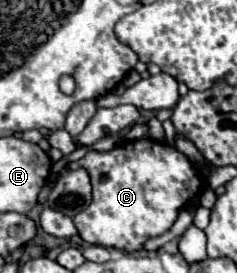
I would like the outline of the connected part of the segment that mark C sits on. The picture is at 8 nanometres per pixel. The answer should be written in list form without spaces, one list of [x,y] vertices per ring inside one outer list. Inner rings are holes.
[[[130,140],[124,144],[118,144],[116,148],[112,148],[108,152],[88,150],[80,160],[70,162],[66,166],[66,170],[78,170],[80,166],[84,166],[84,170],[88,170],[88,174],[90,174],[92,202],[88,204],[86,210],[82,210],[80,214],[74,216],[78,234],[88,244],[98,244],[98,246],[114,248],[114,250],[122,250],[122,252],[140,252],[144,248],[146,240],[166,234],[172,228],[172,224],[176,222],[178,212],[184,208],[184,204],[198,198],[206,188],[206,180],[198,174],[194,164],[182,152],[174,150],[172,146],[168,146],[164,142],[156,142],[156,140]],[[102,174],[108,176],[104,186],[100,182]]]

